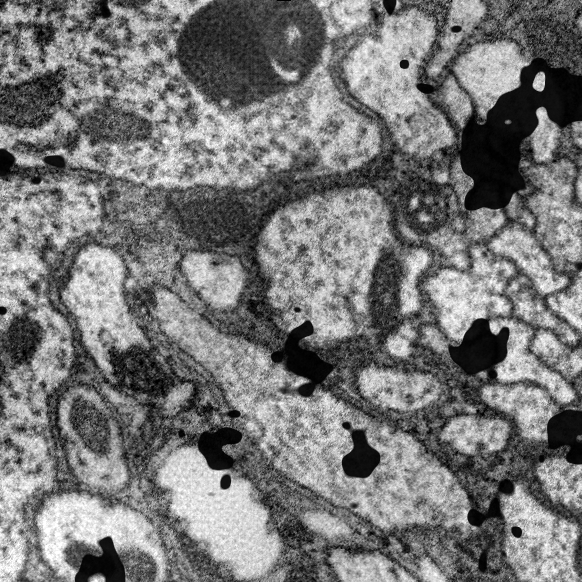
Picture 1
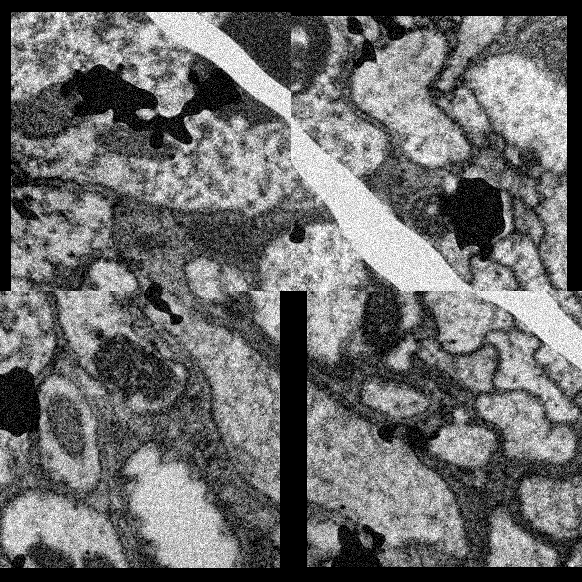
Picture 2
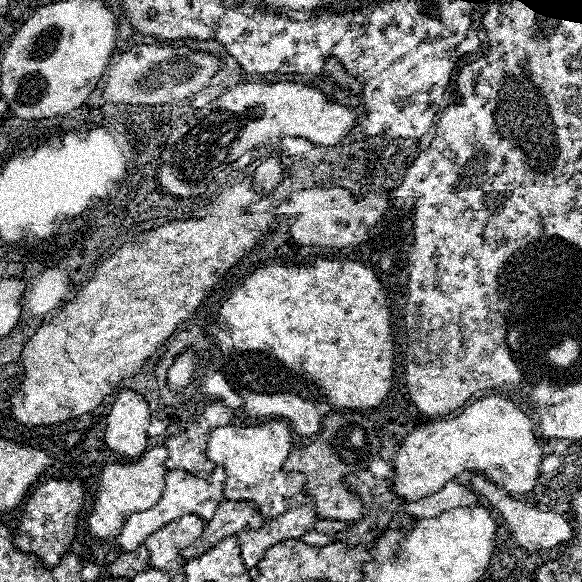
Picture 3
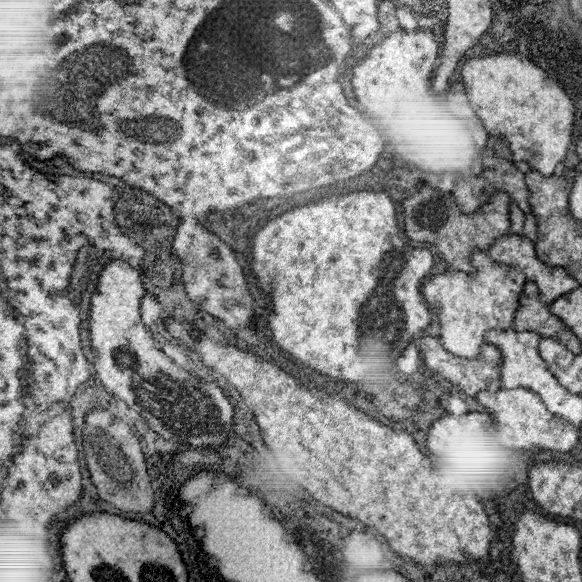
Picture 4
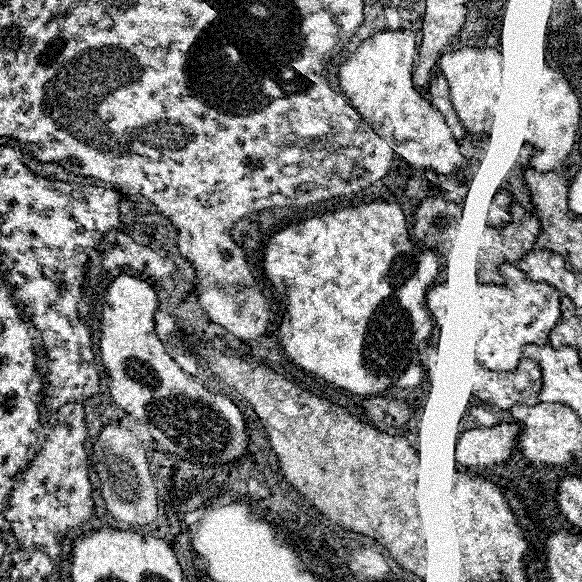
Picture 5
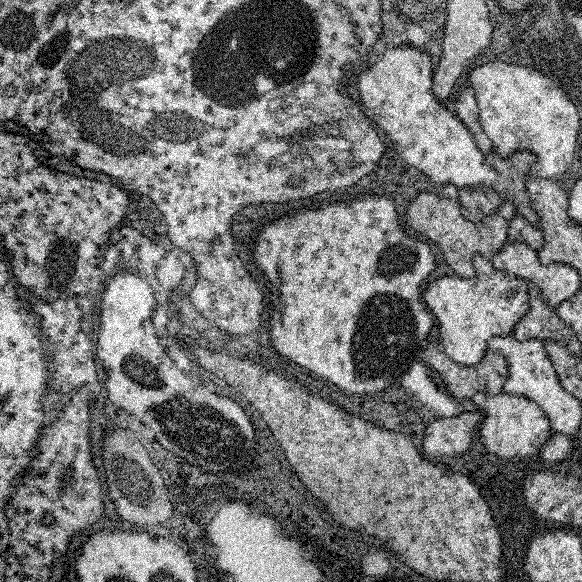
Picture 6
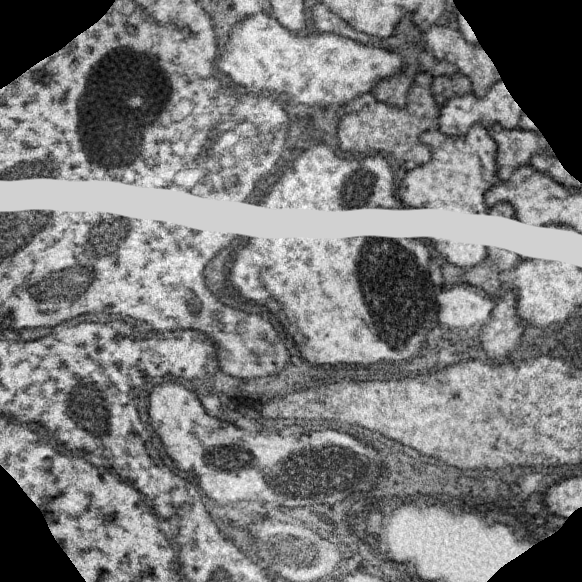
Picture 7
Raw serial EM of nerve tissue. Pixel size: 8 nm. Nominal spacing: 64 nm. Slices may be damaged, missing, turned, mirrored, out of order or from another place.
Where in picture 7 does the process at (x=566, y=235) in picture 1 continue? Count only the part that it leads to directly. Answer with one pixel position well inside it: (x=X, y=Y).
(x=485, y=64)

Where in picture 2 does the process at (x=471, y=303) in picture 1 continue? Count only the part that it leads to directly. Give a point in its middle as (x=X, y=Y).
(x=466, y=312)

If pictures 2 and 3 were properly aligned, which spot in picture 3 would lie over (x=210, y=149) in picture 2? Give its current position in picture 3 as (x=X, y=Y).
(x=483, y=240)

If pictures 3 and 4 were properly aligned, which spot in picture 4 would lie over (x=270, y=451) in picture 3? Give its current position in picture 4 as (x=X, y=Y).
(x=456, y=289)

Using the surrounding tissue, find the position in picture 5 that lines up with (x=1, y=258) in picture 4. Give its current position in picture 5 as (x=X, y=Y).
(x=1, y=264)

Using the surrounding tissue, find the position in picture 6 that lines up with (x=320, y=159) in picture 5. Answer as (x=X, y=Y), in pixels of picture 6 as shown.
(x=309, y=151)

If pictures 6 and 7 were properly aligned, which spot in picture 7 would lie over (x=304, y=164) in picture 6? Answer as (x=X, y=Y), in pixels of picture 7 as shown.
(x=227, y=167)

